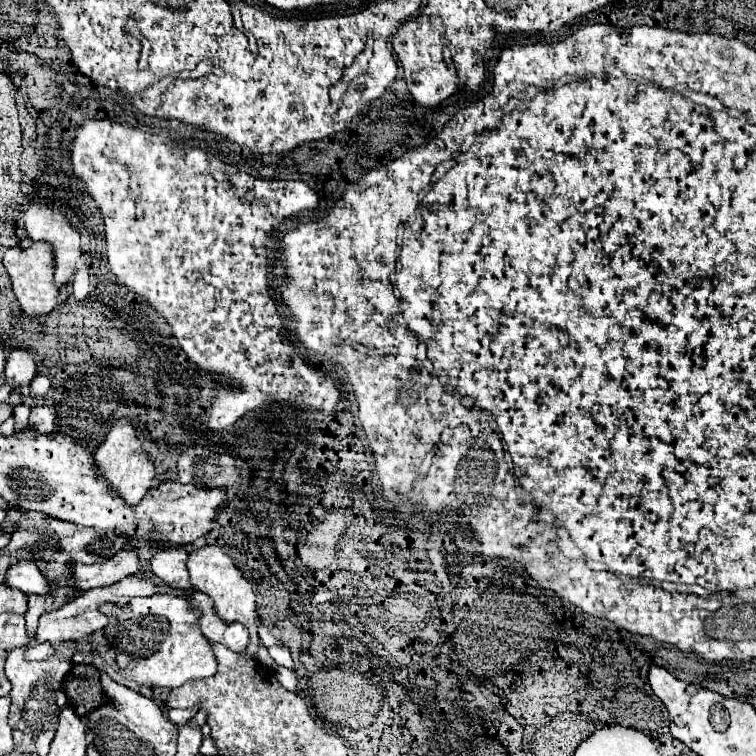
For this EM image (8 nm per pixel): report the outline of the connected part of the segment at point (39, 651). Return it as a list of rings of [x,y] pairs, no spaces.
[[[41,642],[41,644],[35,644],[31,648],[25,650],[25,658],[27,660],[47,660],[47,658],[53,658],[57,656],[57,650],[49,644],[49,642]]]

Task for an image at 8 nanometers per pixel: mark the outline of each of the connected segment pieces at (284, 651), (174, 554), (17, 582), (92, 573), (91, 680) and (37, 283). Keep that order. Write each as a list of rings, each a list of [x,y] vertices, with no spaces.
[[[277,644],[273,648],[269,648],[269,654],[271,658],[279,664],[279,666],[285,666],[285,668],[293,668],[293,660],[291,660],[291,654],[289,654],[289,648],[283,646],[283,644]]]
[[[161,546],[161,550],[151,558],[153,574],[159,576],[171,588],[189,590],[191,582],[189,582],[187,568],[185,568],[187,558],[189,558],[189,552],[185,548]]]
[[[21,560],[17,564],[13,564],[5,576],[5,582],[13,588],[19,588],[21,592],[25,592],[27,596],[37,594],[37,596],[45,596],[51,594],[53,590],[57,590],[57,584],[51,582],[37,566],[35,562],[27,562]]]
[[[121,550],[117,556],[101,564],[71,564],[71,580],[77,584],[77,590],[87,592],[99,586],[111,586],[123,580],[129,574],[139,570],[139,556],[135,550]]]
[[[75,664],[63,680],[63,688],[67,692],[67,700],[75,708],[79,716],[87,714],[89,710],[101,706],[103,696],[101,696],[101,684],[99,684],[99,672],[91,664]]]
[[[29,244],[27,248],[11,248],[7,250],[3,258],[3,266],[9,272],[11,284],[13,284],[13,294],[21,306],[21,312],[25,316],[45,316],[57,306],[57,286],[53,284],[53,252],[49,244]]]

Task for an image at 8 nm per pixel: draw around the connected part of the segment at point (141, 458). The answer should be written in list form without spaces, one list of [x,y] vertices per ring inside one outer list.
[[[125,418],[117,420],[117,424],[107,434],[105,442],[95,452],[95,472],[97,472],[97,476],[105,478],[105,482],[125,500],[127,506],[135,506],[151,488],[155,468],[153,468],[153,462],[149,460],[147,452],[141,448],[141,444],[135,436],[135,428],[129,424],[129,420],[125,420]]]

